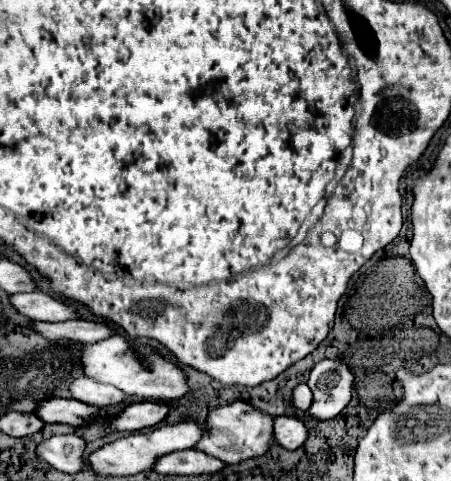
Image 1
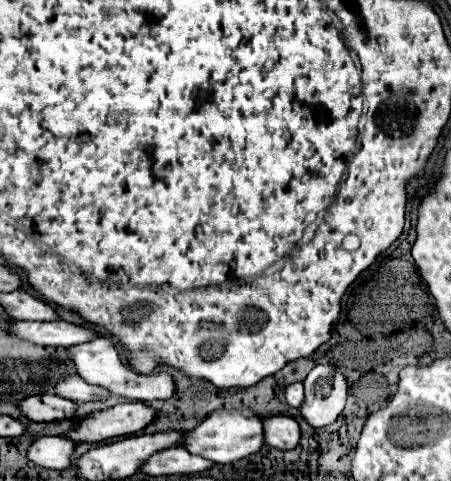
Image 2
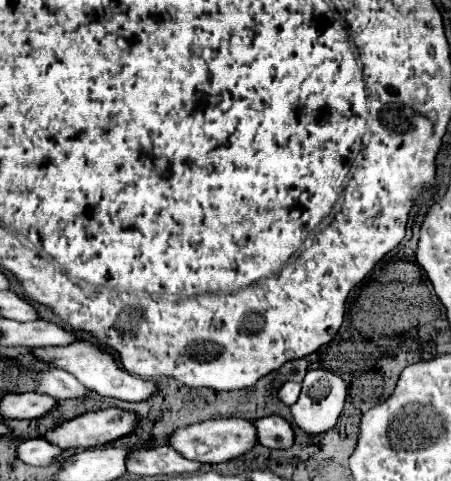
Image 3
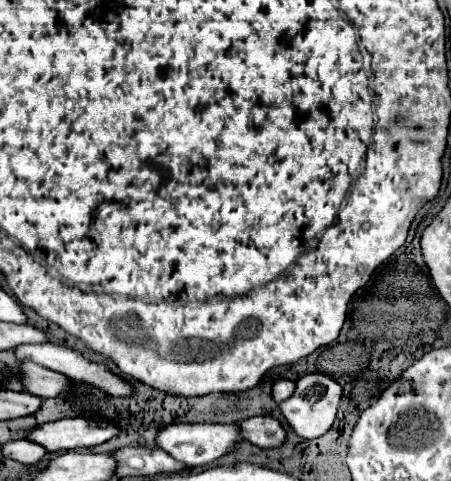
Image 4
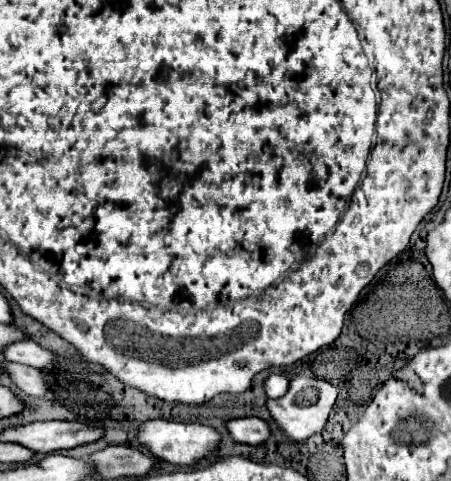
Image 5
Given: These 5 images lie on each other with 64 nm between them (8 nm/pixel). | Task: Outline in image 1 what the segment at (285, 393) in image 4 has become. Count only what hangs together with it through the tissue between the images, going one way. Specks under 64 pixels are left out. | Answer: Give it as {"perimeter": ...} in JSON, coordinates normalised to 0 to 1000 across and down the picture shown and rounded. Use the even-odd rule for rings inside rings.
{"perimeter":[[[678,798],[656,802],[656,811],[652,811],[652,844],[674,852],[674,857],[692,844],[692,811]]]}

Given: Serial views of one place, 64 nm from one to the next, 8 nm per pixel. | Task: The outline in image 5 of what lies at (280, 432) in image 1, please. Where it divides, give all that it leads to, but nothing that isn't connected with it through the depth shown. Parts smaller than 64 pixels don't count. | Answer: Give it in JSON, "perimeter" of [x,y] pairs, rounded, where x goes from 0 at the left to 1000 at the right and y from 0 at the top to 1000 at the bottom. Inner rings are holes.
{"perimeter":[[[528,869],[528,873],[510,873],[501,881],[501,890],[506,890],[510,906],[523,919],[559,923],[559,927],[576,927],[576,923],[585,923],[603,906],[603,894],[599,894],[594,877],[581,873],[581,869]]]}

